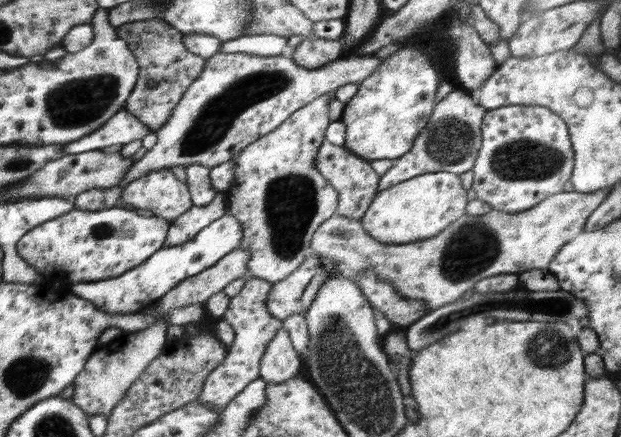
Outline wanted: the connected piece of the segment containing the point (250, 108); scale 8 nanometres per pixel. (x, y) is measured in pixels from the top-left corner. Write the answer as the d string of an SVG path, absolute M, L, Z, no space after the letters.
M218 52L205 59L202 73L183 93L166 123L156 131L157 142L124 174L124 185L149 171L175 165L205 165L212 169L231 160L241 149L270 133L298 109L343 85L360 83L382 60L372 55L345 55L322 67L300 67L290 53L259 56Z

